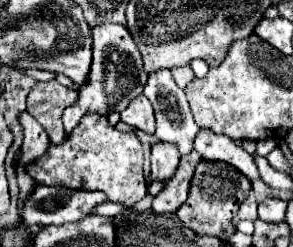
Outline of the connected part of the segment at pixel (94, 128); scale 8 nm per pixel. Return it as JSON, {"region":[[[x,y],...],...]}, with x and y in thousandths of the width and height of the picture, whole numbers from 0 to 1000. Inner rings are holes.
{"region":[[[294,462],[218,583],[171,591],[164,623],[123,648],[96,688],[130,745],[225,753],[246,769],[348,769],[375,818],[457,834],[498,794],[485,648],[485,583],[457,534],[403,534],[362,470]]]}

